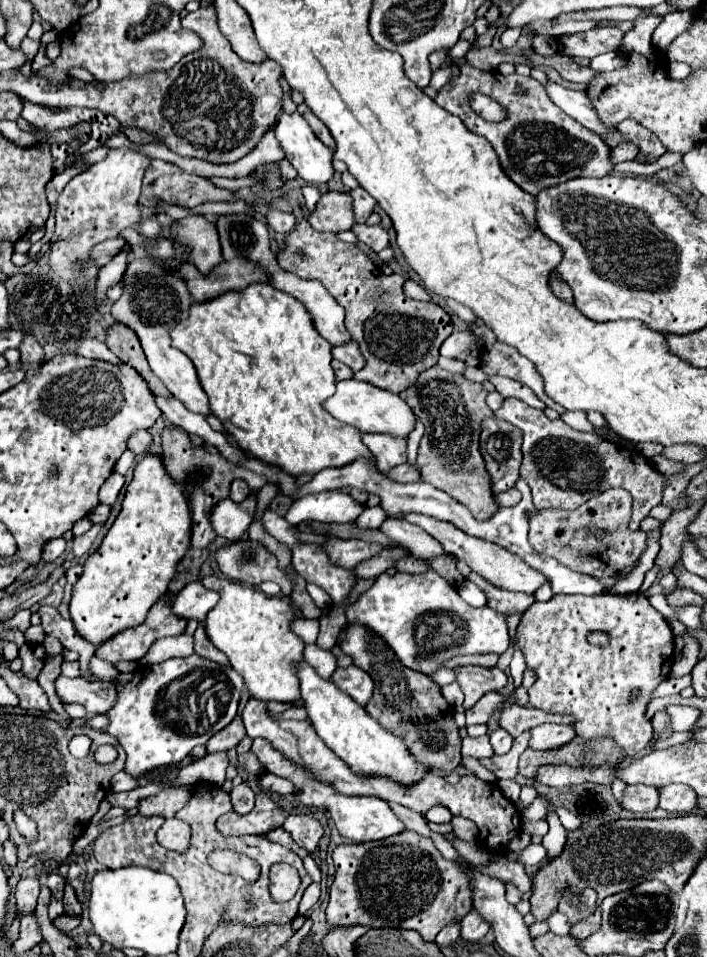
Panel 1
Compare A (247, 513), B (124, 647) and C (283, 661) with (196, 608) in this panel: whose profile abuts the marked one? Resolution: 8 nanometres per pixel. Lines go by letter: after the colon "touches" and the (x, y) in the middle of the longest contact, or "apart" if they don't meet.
A: apart
B: touches (174, 610)
C: touches (214, 591)

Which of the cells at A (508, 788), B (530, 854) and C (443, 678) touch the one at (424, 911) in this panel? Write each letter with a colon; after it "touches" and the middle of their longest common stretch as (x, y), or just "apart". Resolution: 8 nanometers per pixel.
A: apart
B: apart
C: apart

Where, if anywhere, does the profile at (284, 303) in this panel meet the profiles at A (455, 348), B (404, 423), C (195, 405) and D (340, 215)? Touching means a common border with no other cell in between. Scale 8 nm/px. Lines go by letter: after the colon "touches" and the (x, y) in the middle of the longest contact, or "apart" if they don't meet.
A: apart
B: touches (335, 417)
C: touches (190, 359)
D: apart

